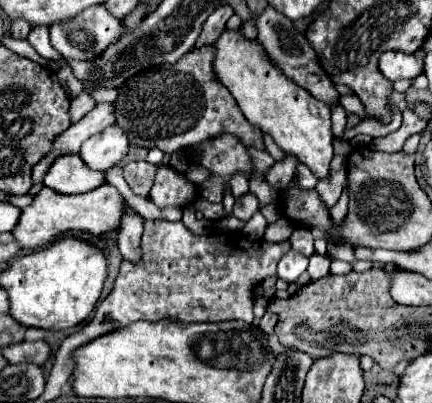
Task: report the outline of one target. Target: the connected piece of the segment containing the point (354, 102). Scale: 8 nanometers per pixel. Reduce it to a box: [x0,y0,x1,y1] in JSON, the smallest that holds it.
[339,94,367,120]

